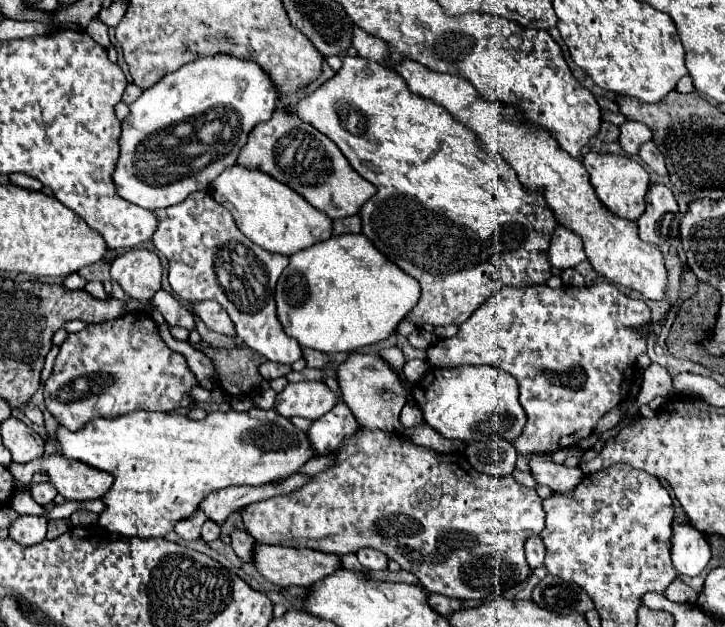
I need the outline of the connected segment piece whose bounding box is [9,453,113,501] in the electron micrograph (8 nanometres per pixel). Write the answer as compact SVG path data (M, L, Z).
M51 455L51 457L41 457L37 461L29 461L29 463L11 463L9 465L11 475L15 479L15 485L19 489L29 489L31 487L31 477L35 473L47 473L51 477L51 483L57 487L57 491L69 499L69 501L87 501L87 499L101 499L113 485L113 475L99 471L95 467L89 467L81 461L71 461L63 455Z

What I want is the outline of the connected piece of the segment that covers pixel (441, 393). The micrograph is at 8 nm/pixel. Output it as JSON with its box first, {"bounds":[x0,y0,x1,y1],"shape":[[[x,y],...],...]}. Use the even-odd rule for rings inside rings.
{"bounds":[413,365,527,443],"shape":[[[461,365],[453,369],[429,369],[415,385],[413,399],[423,411],[423,421],[447,439],[467,443],[503,437],[515,441],[527,417],[519,405],[519,389],[513,375],[491,365]]]}

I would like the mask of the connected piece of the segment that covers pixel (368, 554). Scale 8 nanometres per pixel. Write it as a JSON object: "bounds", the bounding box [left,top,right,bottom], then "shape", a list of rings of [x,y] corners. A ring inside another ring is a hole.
{"bounds":[357,549,389,571],"shape":[[[359,549],[357,551],[357,557],[359,557],[359,563],[365,569],[371,569],[371,571],[387,569],[387,561],[389,559],[381,551],[375,551],[375,549]]]}

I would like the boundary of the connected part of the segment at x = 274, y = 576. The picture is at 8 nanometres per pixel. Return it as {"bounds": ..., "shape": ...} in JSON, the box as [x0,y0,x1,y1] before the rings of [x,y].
{"bounds":[255,545,343,587],"shape":[[[257,545],[255,547],[255,567],[259,573],[275,583],[277,587],[309,587],[329,575],[333,575],[337,569],[343,567],[341,557],[337,555],[327,555],[327,553],[317,553],[311,549],[285,549],[283,545]]]}

